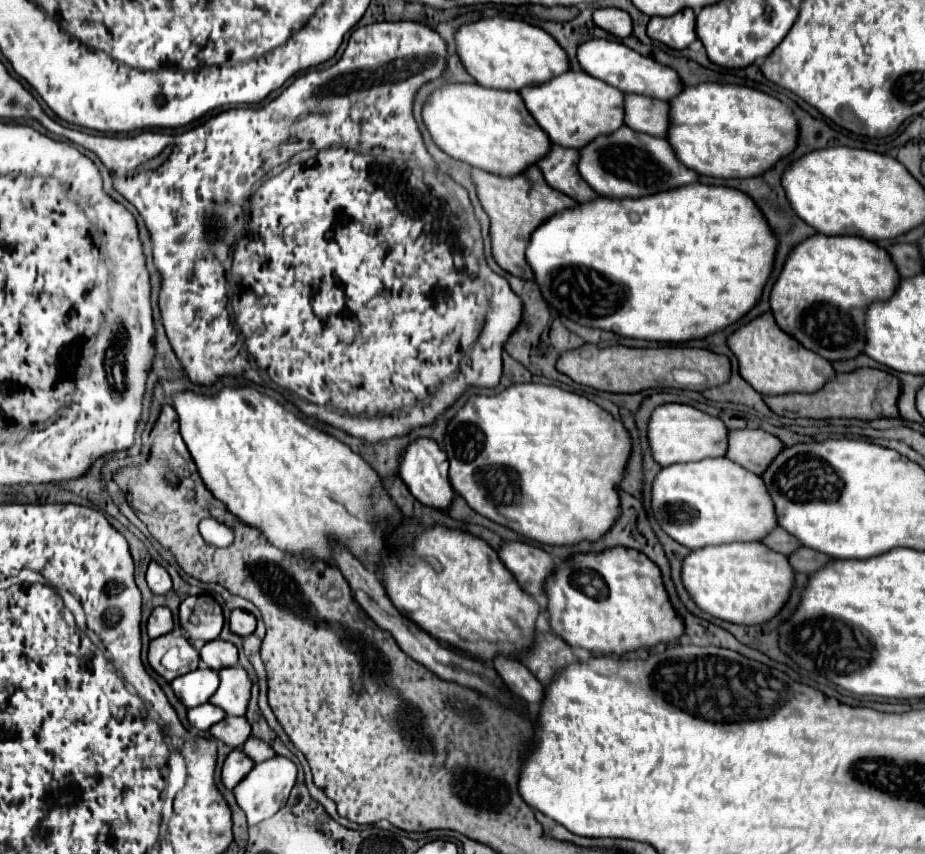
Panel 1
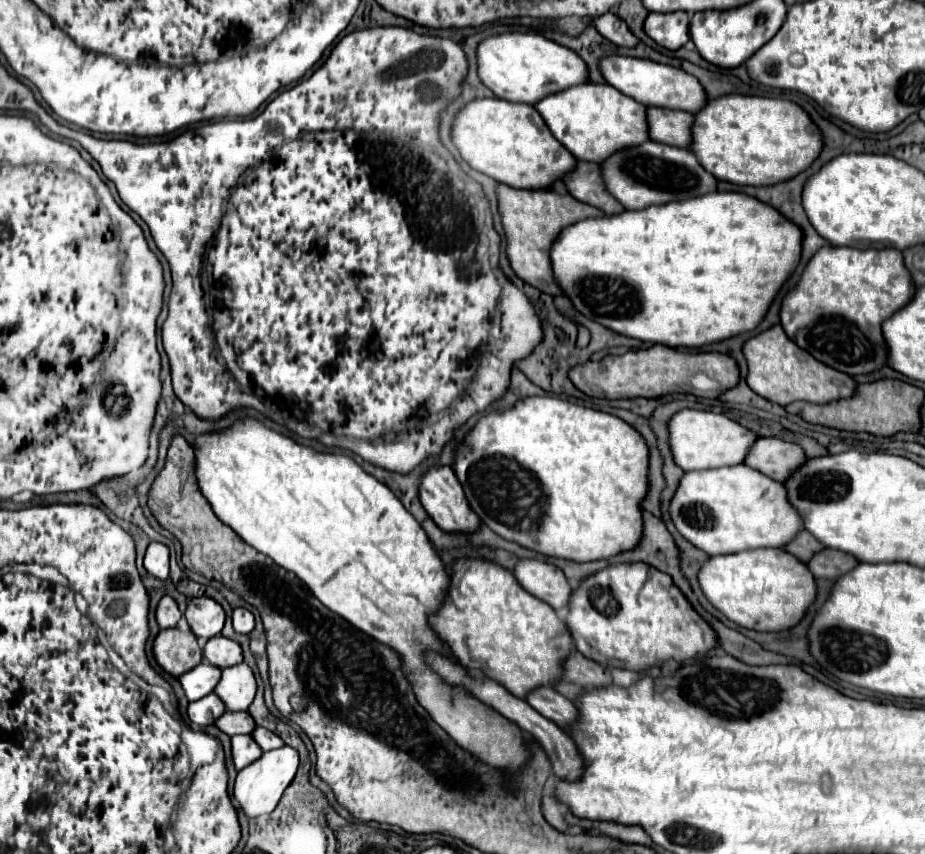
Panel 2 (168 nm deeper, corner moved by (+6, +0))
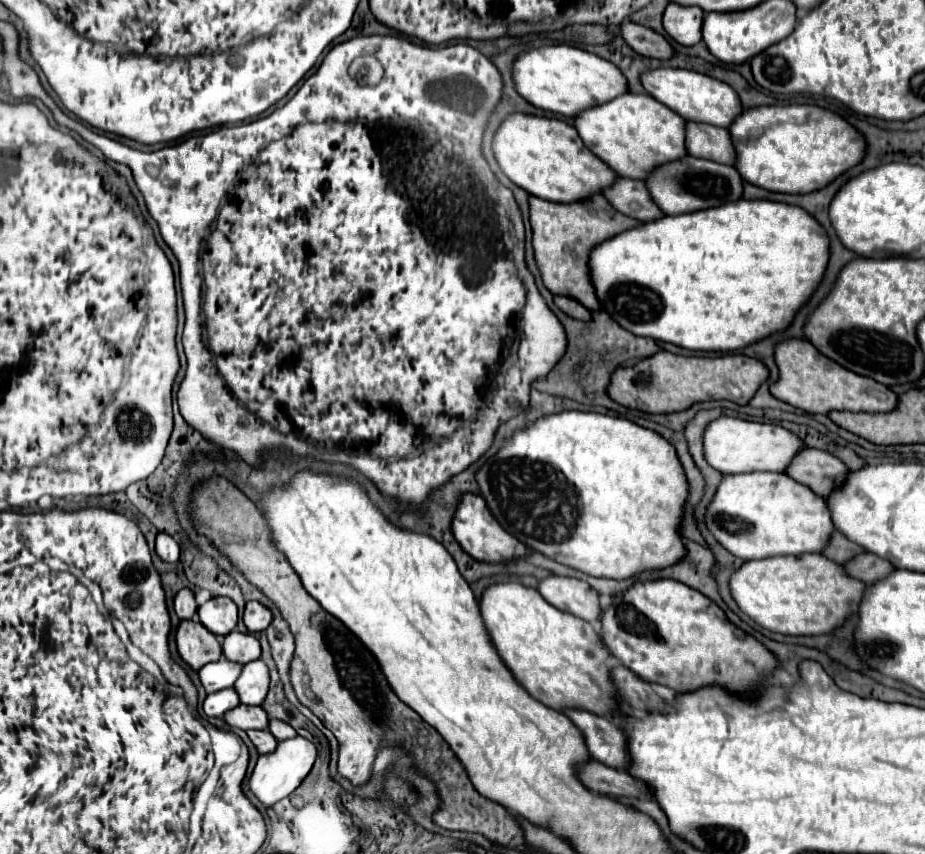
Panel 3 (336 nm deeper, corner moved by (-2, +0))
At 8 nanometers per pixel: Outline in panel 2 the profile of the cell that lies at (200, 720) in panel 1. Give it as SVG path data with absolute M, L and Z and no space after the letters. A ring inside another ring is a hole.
M208 694L206 698L190 702L190 706L188 706L188 716L198 726L214 724L224 712L226 712L226 704L222 700L218 700L216 694Z

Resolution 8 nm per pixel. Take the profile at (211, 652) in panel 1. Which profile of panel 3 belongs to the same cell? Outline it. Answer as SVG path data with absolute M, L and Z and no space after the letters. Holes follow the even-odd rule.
M232 630L228 636L224 636L222 654L230 662L248 664L248 662L260 658L260 644L252 634L242 634L238 630Z

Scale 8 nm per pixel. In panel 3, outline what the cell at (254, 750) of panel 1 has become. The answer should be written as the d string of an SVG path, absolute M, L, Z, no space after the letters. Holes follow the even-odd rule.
M270 720L270 732L272 732L272 736L274 736L278 742L296 736L294 728L288 726L286 722L280 722L280 720Z

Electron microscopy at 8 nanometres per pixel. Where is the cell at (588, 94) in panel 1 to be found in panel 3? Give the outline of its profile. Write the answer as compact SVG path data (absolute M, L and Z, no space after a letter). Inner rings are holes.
M626 92L606 104L588 108L574 118L574 128L592 154L616 174L634 180L642 180L654 164L658 166L686 154L684 118L648 94Z

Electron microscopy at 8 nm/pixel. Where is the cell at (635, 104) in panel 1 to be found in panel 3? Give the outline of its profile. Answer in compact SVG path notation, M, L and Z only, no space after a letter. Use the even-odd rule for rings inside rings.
M686 122L686 150L692 156L734 164L734 148L726 128L702 122Z

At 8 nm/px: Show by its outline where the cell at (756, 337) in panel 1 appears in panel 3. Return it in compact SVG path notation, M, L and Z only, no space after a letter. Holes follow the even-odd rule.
M788 338L778 342L774 348L774 360L780 370L780 380L770 386L770 394L794 408L806 410L808 414L828 414L830 410L890 412L896 406L896 394L890 388L866 376L854 374L840 364L834 364L822 356L808 340Z

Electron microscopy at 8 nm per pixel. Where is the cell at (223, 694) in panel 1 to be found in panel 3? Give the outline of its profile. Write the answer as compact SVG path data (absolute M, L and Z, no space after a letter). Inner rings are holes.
M254 660L252 664L244 664L242 674L238 676L234 690L240 696L240 702L246 706L260 706L266 698L270 684L268 668L262 660Z

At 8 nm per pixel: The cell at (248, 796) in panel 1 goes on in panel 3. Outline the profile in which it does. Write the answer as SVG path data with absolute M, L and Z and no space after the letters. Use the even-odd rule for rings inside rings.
M296 736L296 738L290 738L290 740L284 740L278 744L278 748L272 752L272 754L264 754L258 758L256 762L256 768L248 780L248 786L250 786L250 792L264 804L264 806L272 806L276 804L278 800L290 796L298 786L300 782L306 778L306 774L310 772L312 764L316 760L316 746L302 738L302 736Z

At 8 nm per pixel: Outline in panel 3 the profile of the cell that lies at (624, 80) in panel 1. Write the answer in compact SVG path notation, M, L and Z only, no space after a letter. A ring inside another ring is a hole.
M682 68L646 70L646 72L642 72L640 82L652 98L656 98L664 106L668 106L670 110L680 114L684 120L706 122L706 124L712 124L712 126L726 128L742 112L740 100L728 84L724 84L724 82L712 78L712 76L694 72L694 70L682 70Z

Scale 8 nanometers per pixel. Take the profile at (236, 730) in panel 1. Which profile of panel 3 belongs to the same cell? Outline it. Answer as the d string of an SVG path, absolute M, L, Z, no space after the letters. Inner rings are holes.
M238 704L224 714L224 720L228 726L240 730L268 730L268 716L260 706Z

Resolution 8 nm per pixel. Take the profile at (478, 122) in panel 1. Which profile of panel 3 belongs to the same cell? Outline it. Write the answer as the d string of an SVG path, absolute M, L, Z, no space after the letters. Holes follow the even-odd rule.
M520 112L506 116L492 136L492 152L500 170L516 186L526 190L528 194L542 196L544 200L582 200L610 186L616 178L616 172L612 172L582 144L576 130L568 122L558 118Z

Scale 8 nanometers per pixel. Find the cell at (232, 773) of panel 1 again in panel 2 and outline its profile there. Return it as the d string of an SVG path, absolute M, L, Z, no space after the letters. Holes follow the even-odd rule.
M236 734L232 736L232 756L236 770L242 770L262 756L262 748L252 740L250 734Z

